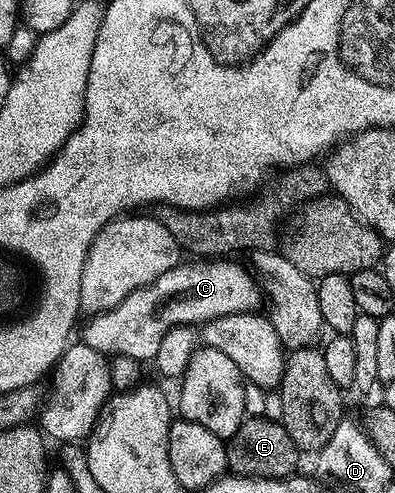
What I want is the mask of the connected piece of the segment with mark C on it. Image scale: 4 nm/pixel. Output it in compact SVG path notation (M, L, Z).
M236 260L181 261L180 265L170 268L170 272L162 272L162 276L158 276L158 280L154 280L149 286L130 292L130 296L126 296L126 300L122 300L122 304L118 304L113 310L91 317L84 326L82 340L90 348L106 356L130 357L141 364L147 363L155 357L169 330L177 327L195 328L196 325L199 327L218 317L255 311L260 302L260 286L252 279L253 271L245 266L239 266Z

